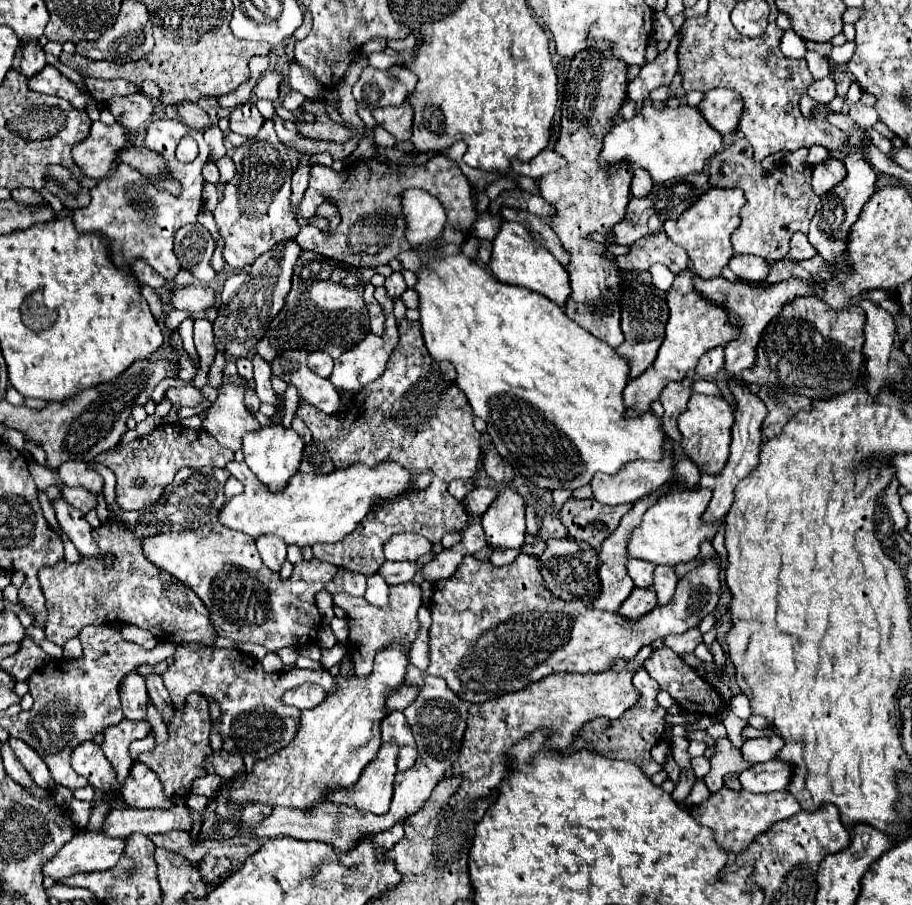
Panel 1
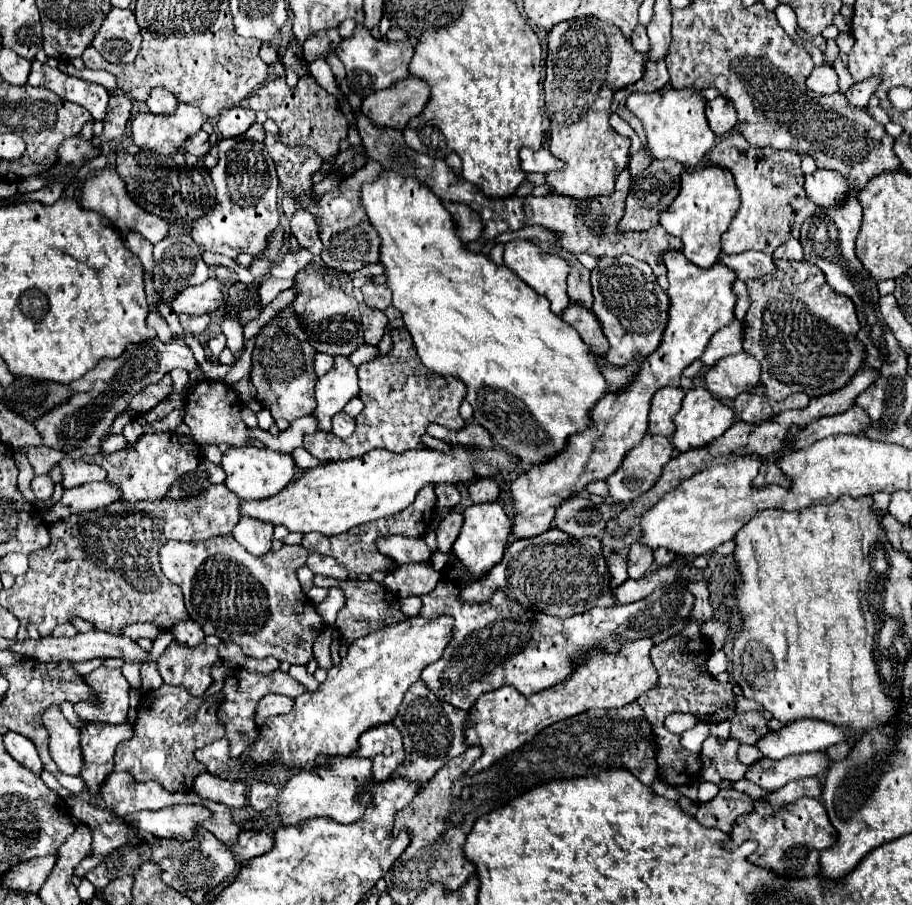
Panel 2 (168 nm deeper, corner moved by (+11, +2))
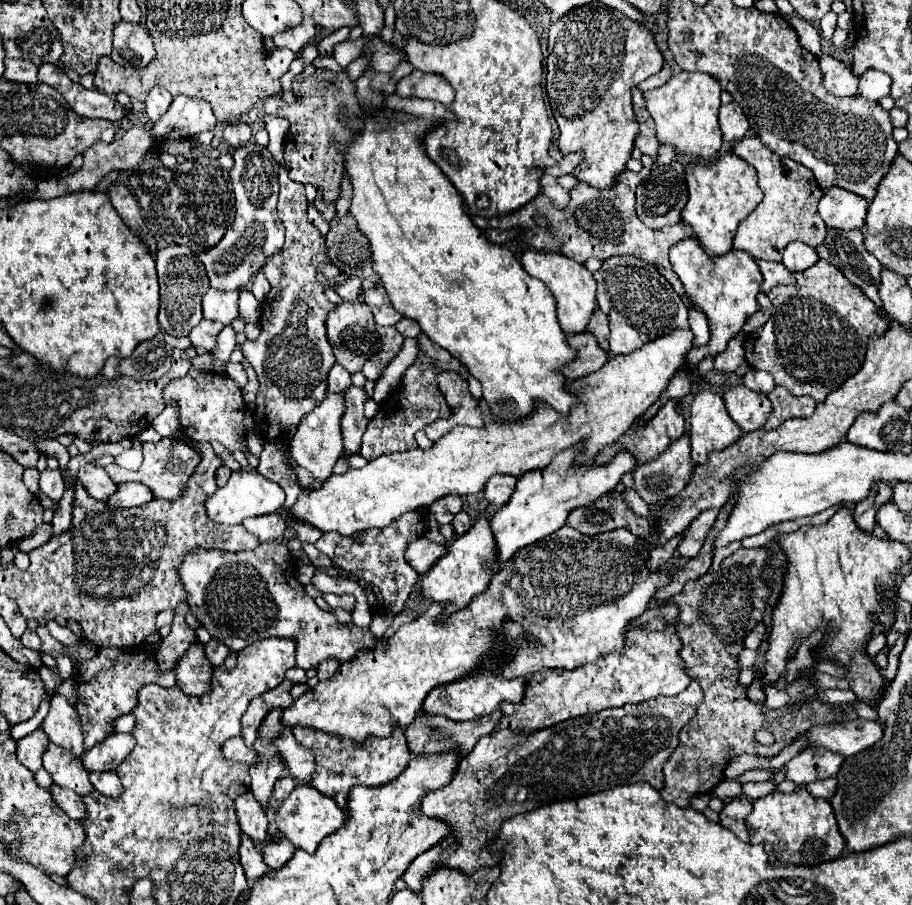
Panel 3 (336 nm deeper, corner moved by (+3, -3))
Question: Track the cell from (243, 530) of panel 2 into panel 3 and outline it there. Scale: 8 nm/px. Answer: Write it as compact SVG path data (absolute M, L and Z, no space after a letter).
M266 514L266 516L256 516L250 520L242 522L244 528L260 538L260 542L268 540L278 540L282 538L286 530L286 522L280 518L280 514Z

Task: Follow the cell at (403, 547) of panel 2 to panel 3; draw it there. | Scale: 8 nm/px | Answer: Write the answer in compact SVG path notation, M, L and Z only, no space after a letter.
M418 538L418 540L414 540L414 542L408 544L408 548L406 548L406 562L418 574L426 574L430 570L430 564L434 564L446 552L448 552L446 546L434 544L428 538Z

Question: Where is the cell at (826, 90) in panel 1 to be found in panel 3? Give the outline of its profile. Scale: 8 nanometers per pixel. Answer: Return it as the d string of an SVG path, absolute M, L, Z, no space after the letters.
M822 54L818 58L820 68L824 72L824 88L834 96L854 96L858 94L858 78L854 76L852 68L844 62Z

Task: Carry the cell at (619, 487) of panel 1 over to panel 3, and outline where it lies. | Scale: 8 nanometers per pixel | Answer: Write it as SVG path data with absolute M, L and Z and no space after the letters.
M684 432L656 460L634 470L634 486L648 504L654 504L658 500L678 496L678 492L686 486L686 480L690 480L692 470L690 434Z

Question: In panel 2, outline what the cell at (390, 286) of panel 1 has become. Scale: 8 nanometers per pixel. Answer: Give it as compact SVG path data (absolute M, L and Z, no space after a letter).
M366 283L366 285L362 287L362 295L364 295L364 301L366 301L370 307L386 309L386 307L392 303L392 295L390 295L390 289L388 289L386 285Z

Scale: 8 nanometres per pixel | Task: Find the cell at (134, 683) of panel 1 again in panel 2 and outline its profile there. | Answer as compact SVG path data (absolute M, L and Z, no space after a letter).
M98 667L86 675L86 681L98 693L102 705L94 707L92 703L76 703L76 713L84 723L126 723L128 701L130 701L130 683L120 669Z

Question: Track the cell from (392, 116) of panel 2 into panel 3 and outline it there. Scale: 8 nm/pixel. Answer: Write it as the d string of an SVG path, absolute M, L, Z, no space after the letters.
M414 70L412 74L404 76L398 82L396 94L436 100L442 102L446 108L450 108L454 102L454 88L442 76L420 72L420 70Z

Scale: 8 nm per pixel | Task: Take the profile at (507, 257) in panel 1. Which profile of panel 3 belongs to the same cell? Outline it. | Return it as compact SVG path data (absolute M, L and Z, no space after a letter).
M526 250L522 254L522 266L530 276L542 280L546 284L546 288L552 292L552 296L556 300L556 316L562 326L562 332L564 334L586 332L588 322L598 308L596 280L586 270L586 266L582 266L562 254L552 254L552 252L542 252L542 250Z

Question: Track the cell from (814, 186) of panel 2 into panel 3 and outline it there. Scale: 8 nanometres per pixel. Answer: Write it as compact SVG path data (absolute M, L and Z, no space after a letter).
M842 188L824 190L818 204L818 214L828 228L834 230L862 230L866 220L868 202Z

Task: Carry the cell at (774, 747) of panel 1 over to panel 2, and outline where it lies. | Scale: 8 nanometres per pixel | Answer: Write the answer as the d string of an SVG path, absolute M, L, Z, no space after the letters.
M802 719L778 731L770 731L770 735L764 735L756 747L768 759L782 759L794 753L824 751L826 747L842 741L846 733L848 731L826 721Z

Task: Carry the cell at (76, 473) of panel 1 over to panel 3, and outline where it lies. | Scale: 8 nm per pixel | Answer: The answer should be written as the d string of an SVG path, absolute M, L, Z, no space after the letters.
M86 464L80 468L78 472L80 482L84 484L84 488L88 490L88 494L96 500L106 502L114 492L116 492L116 484L110 480L110 476L106 474L104 468L98 468L94 464Z

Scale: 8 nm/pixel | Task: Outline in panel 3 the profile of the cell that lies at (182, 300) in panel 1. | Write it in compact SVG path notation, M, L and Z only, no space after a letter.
M210 288L204 298L204 318L208 320L218 320L222 324L232 324L240 312L238 312L238 290L232 292L218 292L214 288Z

